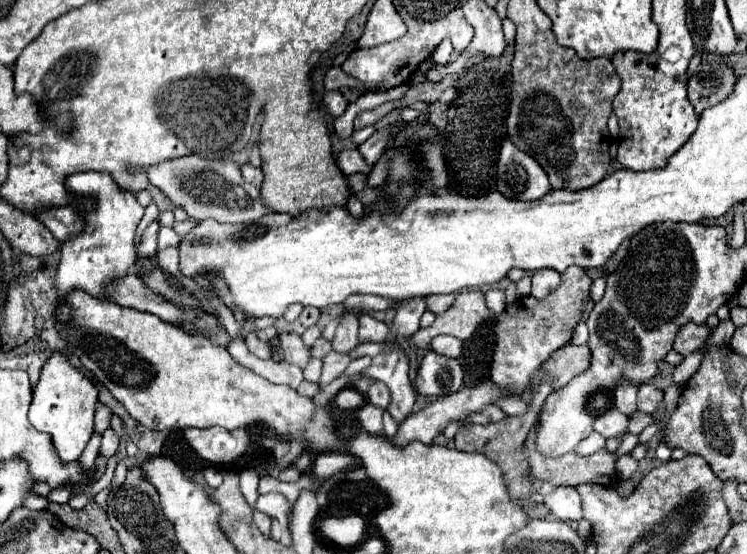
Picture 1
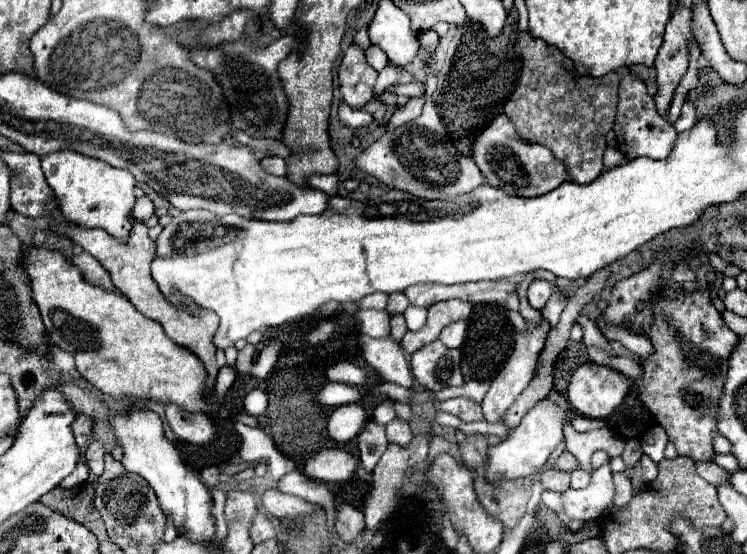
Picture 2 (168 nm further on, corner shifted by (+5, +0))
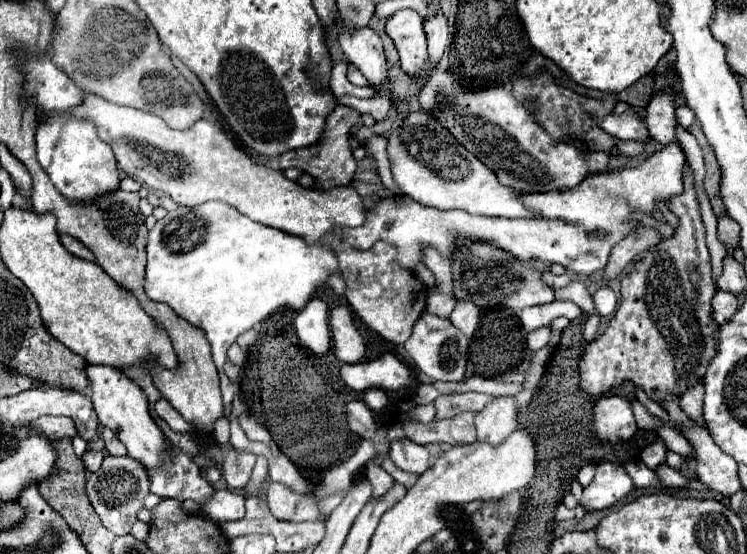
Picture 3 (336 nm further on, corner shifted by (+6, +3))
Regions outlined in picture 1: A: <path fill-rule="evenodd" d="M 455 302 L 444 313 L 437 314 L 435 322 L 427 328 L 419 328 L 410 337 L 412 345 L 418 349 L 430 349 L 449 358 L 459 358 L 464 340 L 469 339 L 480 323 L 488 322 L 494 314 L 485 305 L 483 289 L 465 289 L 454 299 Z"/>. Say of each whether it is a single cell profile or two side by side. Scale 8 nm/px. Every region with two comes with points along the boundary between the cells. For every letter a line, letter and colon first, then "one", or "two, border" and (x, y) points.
A: two, border (463, 340), (453, 334), (438, 334), (429, 344), (429, 348)

